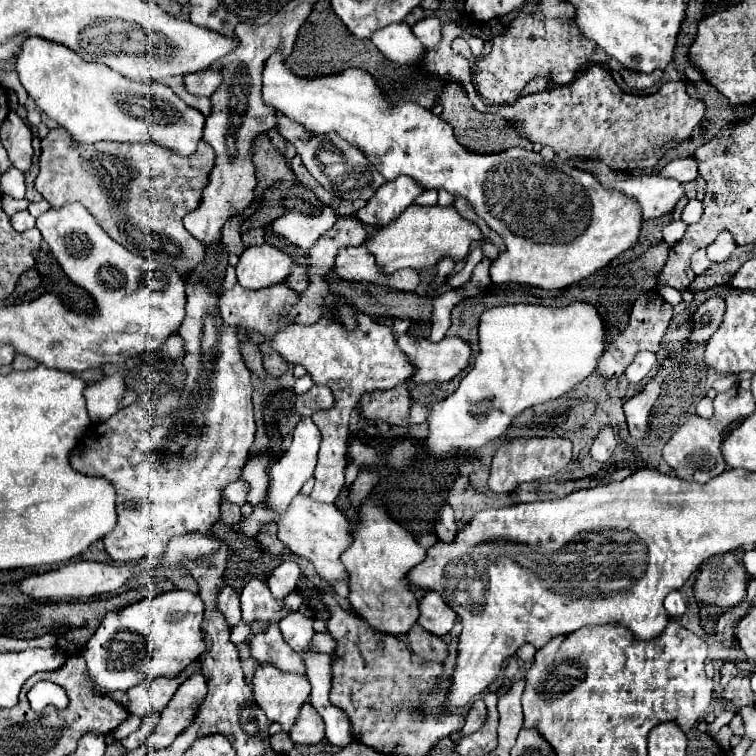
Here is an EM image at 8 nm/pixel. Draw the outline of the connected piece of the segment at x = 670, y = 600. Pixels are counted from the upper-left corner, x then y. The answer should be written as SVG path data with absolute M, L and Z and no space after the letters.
M672 591L666 599L664 599L664 607L666 607L666 613L670 617L678 617L684 613L684 599L678 591Z

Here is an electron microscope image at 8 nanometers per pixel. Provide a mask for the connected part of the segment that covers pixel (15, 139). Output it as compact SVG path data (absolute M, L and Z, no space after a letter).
M10 113L4 123L12 123L12 159L22 159L22 171L28 173L32 169L34 157L32 133L16 113Z

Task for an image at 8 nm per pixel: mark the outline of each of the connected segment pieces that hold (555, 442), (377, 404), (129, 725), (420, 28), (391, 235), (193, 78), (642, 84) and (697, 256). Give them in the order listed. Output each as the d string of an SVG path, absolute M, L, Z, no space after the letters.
M516 437L496 449L492 459L488 489L494 493L510 493L520 483L548 479L572 461L572 441L562 437Z
M398 383L392 389L378 389L372 393L366 393L360 399L360 413L362 417L376 421L382 419L390 425L406 425L410 417L412 407L412 395L406 383Z
M130 715L126 721L122 721L114 731L112 731L112 735L116 737L116 739L126 739L130 733L134 733L138 727L140 727L140 717L138 715Z
M426 17L426 19L418 21L418 23L412 27L414 35L422 41L424 49L434 49L434 47L440 43L440 39L442 39L442 31L440 31L440 29L442 29L442 27L440 27L440 21L434 19L434 17Z
M410 205L390 227L378 229L370 241L366 241L368 251L376 257L384 273L394 273L398 269L428 269L438 263L440 257L452 257L460 261L468 255L472 241L484 241L476 223L470 223L458 215L454 207L420 207Z
M212 69L190 73L190 75L184 77L184 87L192 95L206 95L206 97L210 97L218 89L220 83L222 83L222 75L218 71L212 71Z
M654 71L654 73L648 73L648 75L646 73L626 73L624 77L626 77L626 83L630 87L643 90L650 85L654 85L654 83L658 83L660 77L662 77L662 71Z
M696 251L692 255L691 267L696 275L700 275L710 267L710 261L706 259L706 253L704 251Z

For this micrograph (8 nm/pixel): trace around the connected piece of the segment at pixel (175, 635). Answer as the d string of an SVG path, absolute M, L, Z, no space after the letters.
M178 589L108 613L84 651L94 689L110 693L116 689L132 689L134 685L156 677L176 677L178 671L196 661L206 649L200 629L202 619L204 605L200 597Z

